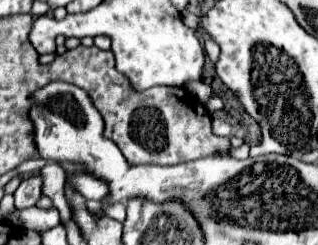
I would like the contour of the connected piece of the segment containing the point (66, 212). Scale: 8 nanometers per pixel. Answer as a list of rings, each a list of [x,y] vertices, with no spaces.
[[[47,163],[41,171],[43,177],[43,195],[47,195],[61,213],[61,221],[71,217],[71,209],[65,199],[65,169],[57,163]]]

